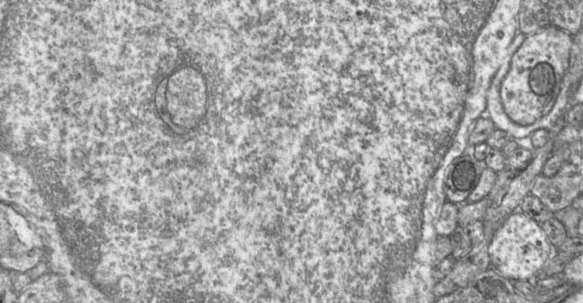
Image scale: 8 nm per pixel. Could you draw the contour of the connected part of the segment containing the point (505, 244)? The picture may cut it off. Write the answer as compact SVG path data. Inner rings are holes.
M521 210L514 211L507 216L499 225L494 233L494 236L489 245L489 256L491 267L499 274L510 280L534 281L540 276L540 272L551 259L554 254L553 246L549 243L541 224L533 218L522 212Z

